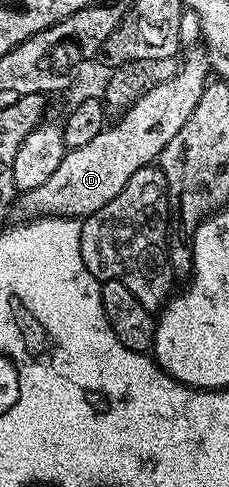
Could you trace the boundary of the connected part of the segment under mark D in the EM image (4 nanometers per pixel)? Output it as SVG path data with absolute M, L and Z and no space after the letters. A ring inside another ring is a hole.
M204 49L189 50L185 54L185 59L181 62L181 67L177 71L162 77L160 81L152 83L137 98L131 106L128 107L120 116L114 126L106 125L97 136L92 137L91 142L82 147L66 149L65 155L59 162L58 168L48 177L47 182L39 188L32 188L30 191L22 193L16 199L16 209L21 209L25 216L52 216L54 218L75 218L84 220L90 218L103 204L111 204L119 192L123 192L123 184L139 172L139 168L152 166L160 159L163 148L171 144L171 136L187 124L191 112L195 112L195 104L203 96L207 85L207 79L210 77L209 59L205 57Z

